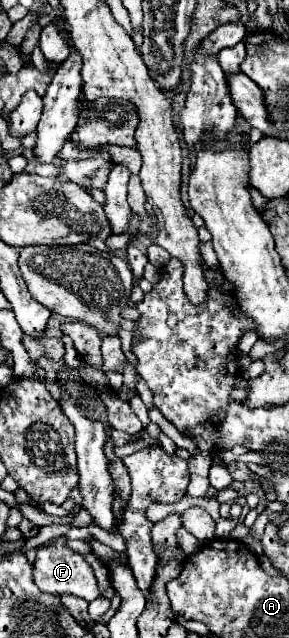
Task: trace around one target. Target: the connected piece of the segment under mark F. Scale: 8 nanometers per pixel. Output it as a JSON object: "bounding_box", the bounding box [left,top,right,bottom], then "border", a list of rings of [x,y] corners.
{"bounding_box":[35,536,101,602],"border":[[[61,536],[53,546],[41,546],[37,548],[37,558],[35,558],[35,584],[49,592],[49,594],[73,594],[73,596],[79,596],[87,602],[95,600],[101,596],[99,588],[97,588],[97,580],[95,580],[95,574],[91,570],[91,566],[83,560],[81,554],[73,552],[71,548],[65,546],[65,538]]]}

